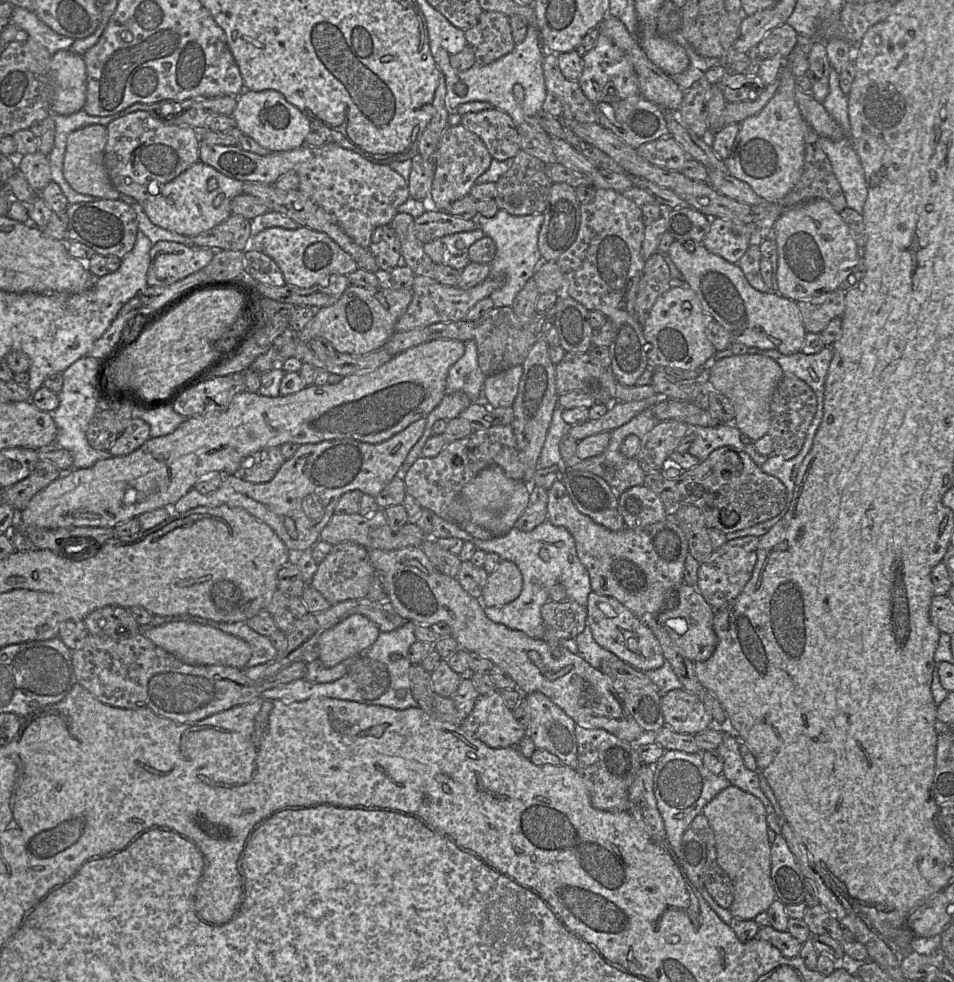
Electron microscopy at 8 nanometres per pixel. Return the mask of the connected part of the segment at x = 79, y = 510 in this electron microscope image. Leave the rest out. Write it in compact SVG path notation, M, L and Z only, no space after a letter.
M433 340L430 342L423 343L421 345L412 347L397 356L393 357L389 362L381 365L373 371L362 371L349 376L345 376L337 384L326 384L323 386L317 386L315 384L305 387L304 389L287 396L267 397L257 393L249 393L243 391L237 394L229 404L228 408L220 413L212 416L200 416L187 418L173 433L166 436L157 438L150 438L144 443L139 449L126 456L112 456L108 459L99 460L90 468L85 469L74 469L64 472L59 478L51 482L44 489L35 494L29 501L28 505L18 511L17 519L15 521L15 528L22 533L26 533L26 529L29 527L39 527L46 529L58 529L66 527L115 527L121 523L124 523L134 517L139 517L141 514L149 511L156 510L158 508L172 505L172 513L170 516L175 515L173 511L173 505L183 497L190 489L194 487L197 481L207 477L210 473L220 472L223 475L235 474L238 470L241 461L252 453L259 451L264 448L280 447L286 443L294 443L297 445L302 444L313 444L320 443L325 440L335 439L351 439L363 443L378 444L384 442L394 435L400 433L407 428L411 423L426 418L429 413L441 402L445 395L446 379L448 371L465 353L465 342L456 340Z

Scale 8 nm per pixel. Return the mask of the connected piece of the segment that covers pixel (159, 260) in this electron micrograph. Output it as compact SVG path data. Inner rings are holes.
M158 241L150 249L147 285L166 286L178 282L204 269L210 263L214 252L210 248Z

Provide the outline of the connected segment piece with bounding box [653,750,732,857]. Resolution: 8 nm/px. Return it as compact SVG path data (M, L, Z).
M665 750L653 765L653 791L657 808L664 821L666 839L677 857L682 836L692 820L702 813L709 801L730 785L732 784L722 773L716 775L704 767L700 752Z

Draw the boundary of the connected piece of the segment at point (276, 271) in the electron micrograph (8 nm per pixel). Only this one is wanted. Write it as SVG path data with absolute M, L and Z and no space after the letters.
M249 249L244 252L244 258L246 273L255 280L277 287L286 284L280 268L275 261L266 254L254 249Z

